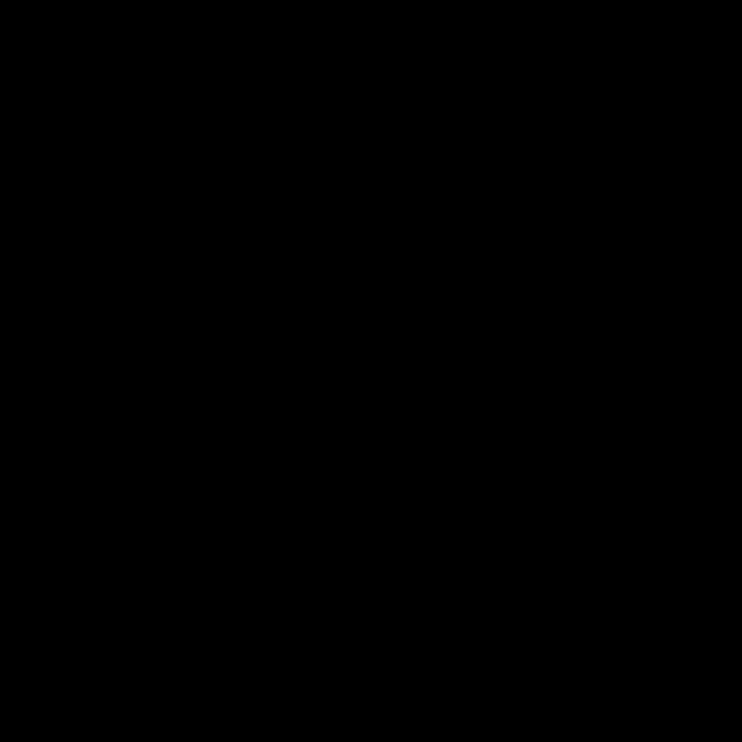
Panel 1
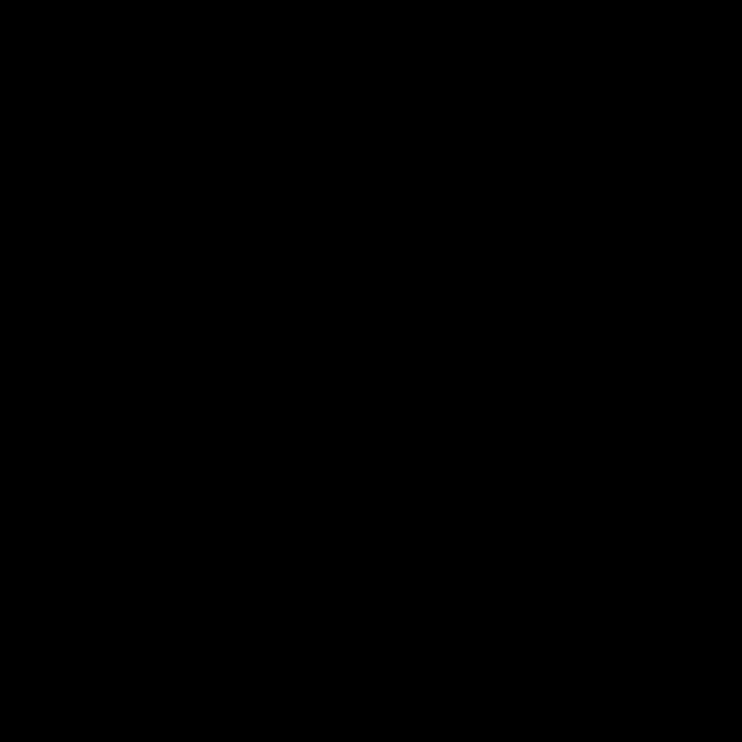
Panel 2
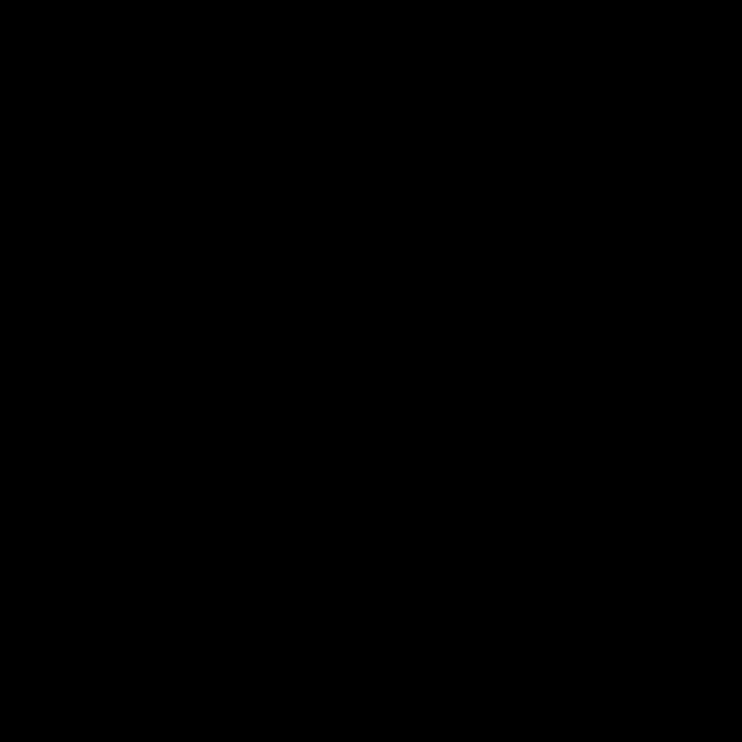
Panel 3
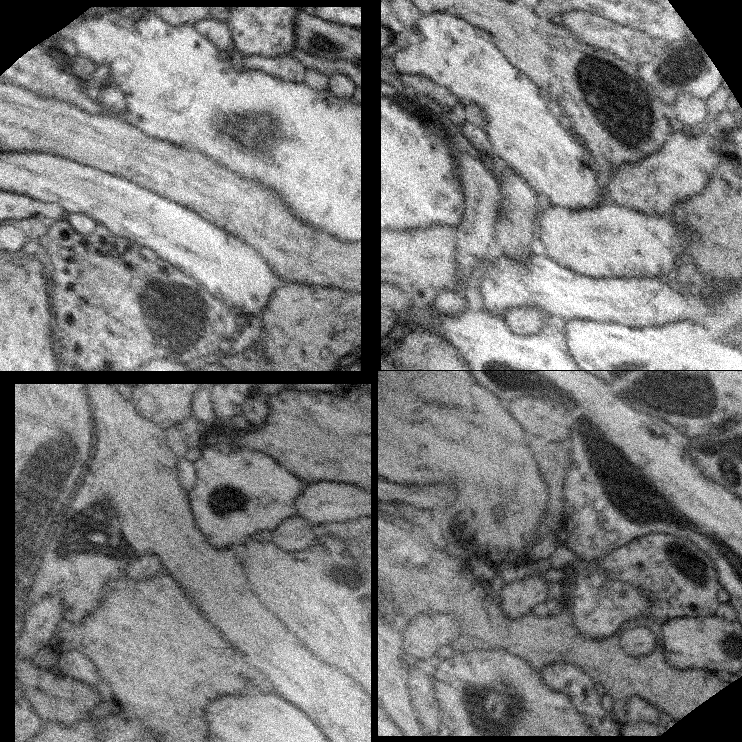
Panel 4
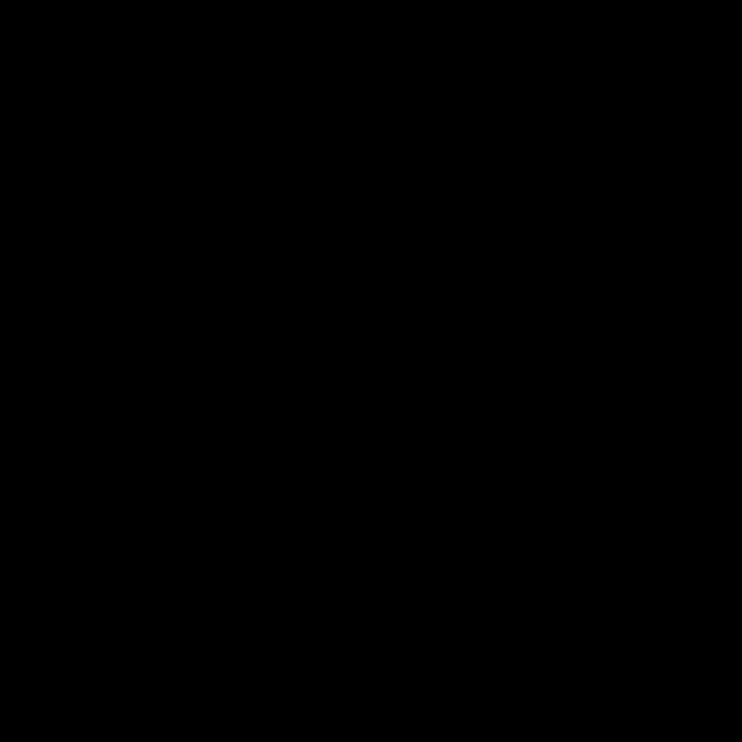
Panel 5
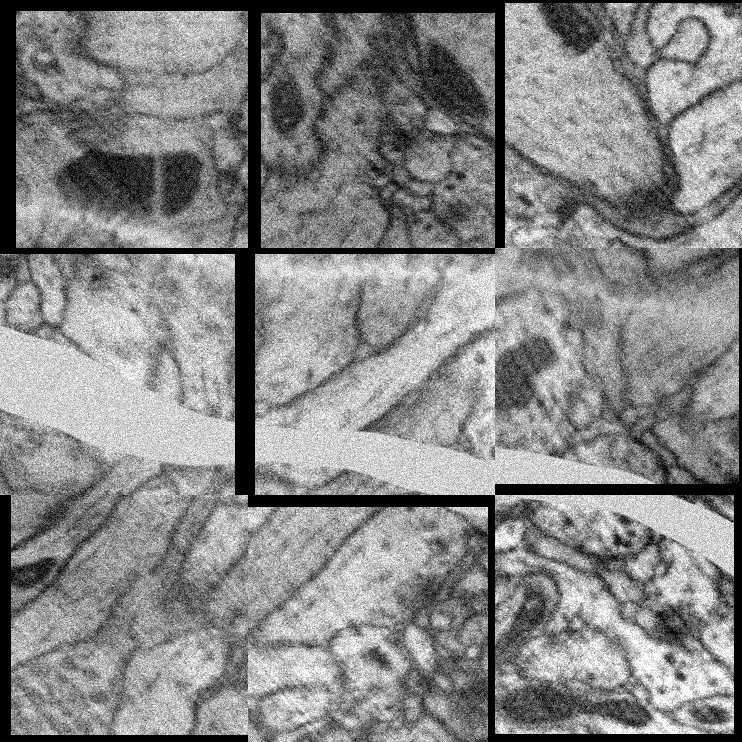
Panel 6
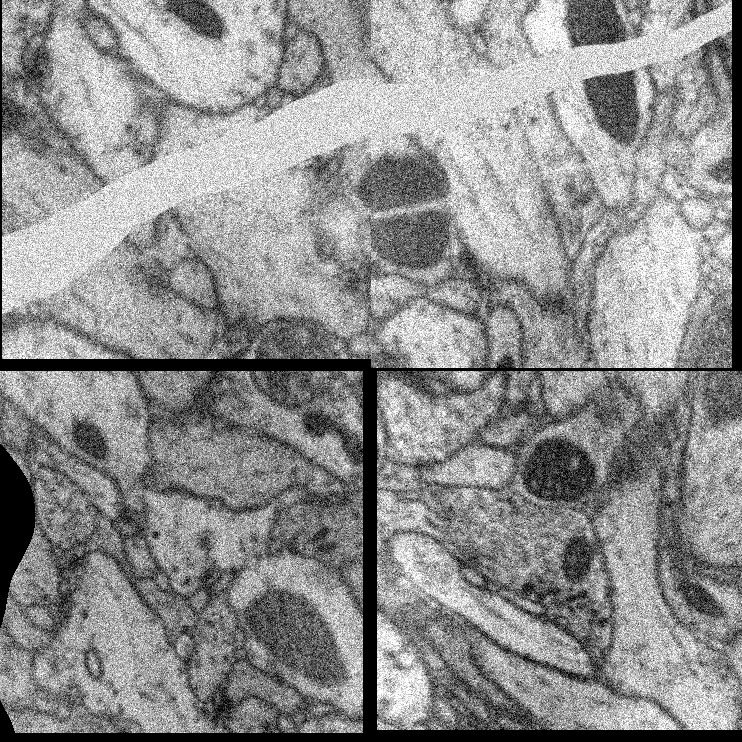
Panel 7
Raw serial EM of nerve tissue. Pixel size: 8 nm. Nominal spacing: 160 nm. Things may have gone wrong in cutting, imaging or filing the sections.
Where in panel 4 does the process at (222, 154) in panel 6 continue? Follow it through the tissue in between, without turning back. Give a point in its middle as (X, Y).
(294, 532)

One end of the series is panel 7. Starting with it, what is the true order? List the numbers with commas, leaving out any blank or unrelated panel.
7, 4, 6

